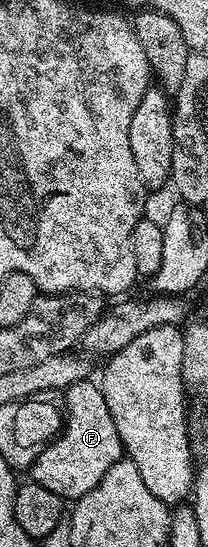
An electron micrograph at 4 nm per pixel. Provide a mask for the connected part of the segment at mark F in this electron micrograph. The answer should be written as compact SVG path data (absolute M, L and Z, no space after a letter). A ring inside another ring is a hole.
M86 380L71 384L63 394L63 429L48 446L43 453L33 461L27 474L32 481L43 484L50 492L55 492L55 496L66 500L76 500L87 492L91 492L107 476L107 472L122 461L123 447L121 437L115 428L115 420L111 420L111 408L107 408L107 400L103 396L100 385L96 381Z

